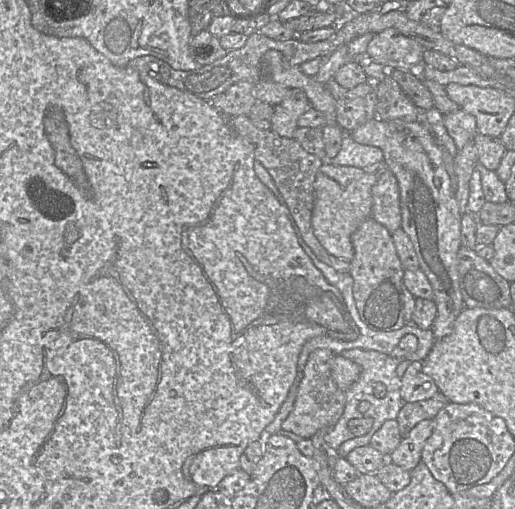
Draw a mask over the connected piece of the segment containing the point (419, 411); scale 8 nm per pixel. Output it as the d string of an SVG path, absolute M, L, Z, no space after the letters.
M440 391L428 400L405 403L397 416L401 437L404 438L419 422L433 420L448 403L449 400Z

